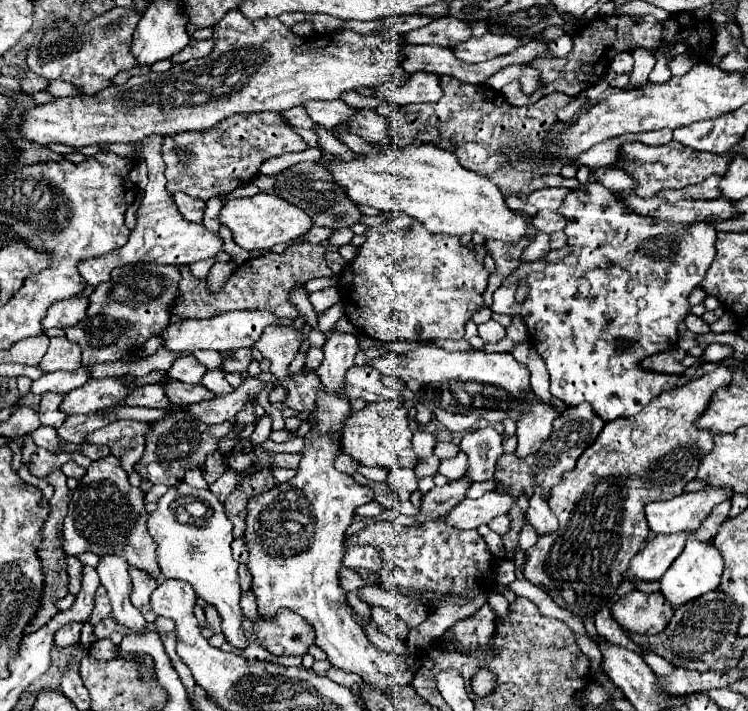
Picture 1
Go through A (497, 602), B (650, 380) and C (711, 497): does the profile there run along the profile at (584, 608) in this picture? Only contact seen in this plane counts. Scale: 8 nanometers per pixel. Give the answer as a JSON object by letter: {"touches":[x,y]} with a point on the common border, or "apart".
{"A":"apart","B":{"touches":[641,408]},"C":{"touches":[655,501]}}

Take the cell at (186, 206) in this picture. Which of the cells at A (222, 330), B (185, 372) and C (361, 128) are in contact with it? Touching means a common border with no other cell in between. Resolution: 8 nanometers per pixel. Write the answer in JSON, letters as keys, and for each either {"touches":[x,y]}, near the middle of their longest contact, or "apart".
{"A":"apart","B":"apart","C":"apart"}

